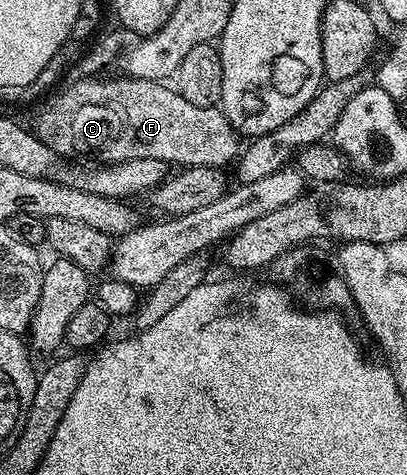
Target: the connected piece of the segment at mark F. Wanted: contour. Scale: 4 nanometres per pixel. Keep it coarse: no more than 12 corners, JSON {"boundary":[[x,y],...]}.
{"boundary":[[127,75],[61,88],[34,124],[59,154],[72,113],[124,125],[101,162],[228,167],[242,137],[220,107]]}

